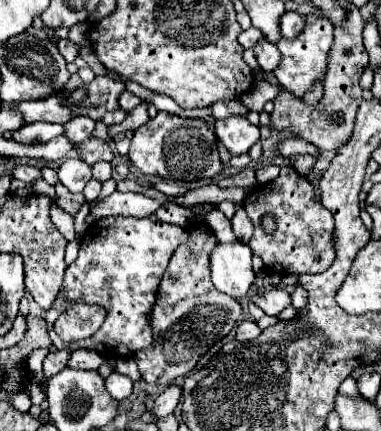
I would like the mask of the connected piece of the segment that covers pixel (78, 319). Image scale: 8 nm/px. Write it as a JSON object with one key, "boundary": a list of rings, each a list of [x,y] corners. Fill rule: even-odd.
{"boundary":[[[97,304],[69,306],[55,322],[55,332],[63,342],[77,342],[89,338],[106,318],[106,310]]]}

